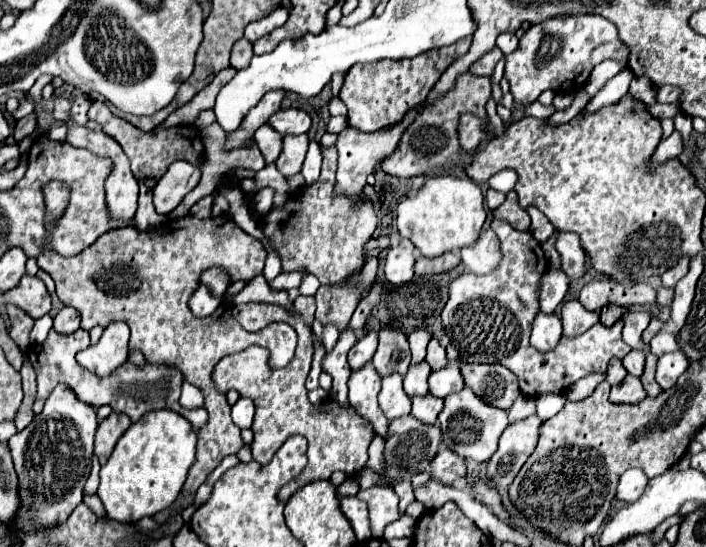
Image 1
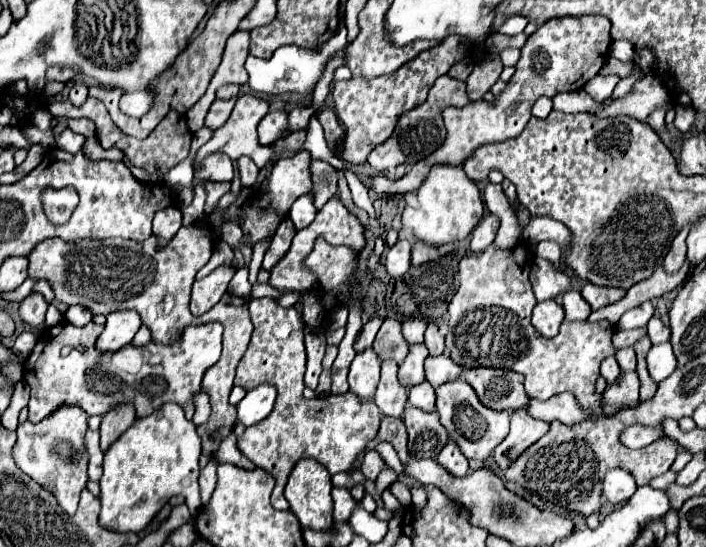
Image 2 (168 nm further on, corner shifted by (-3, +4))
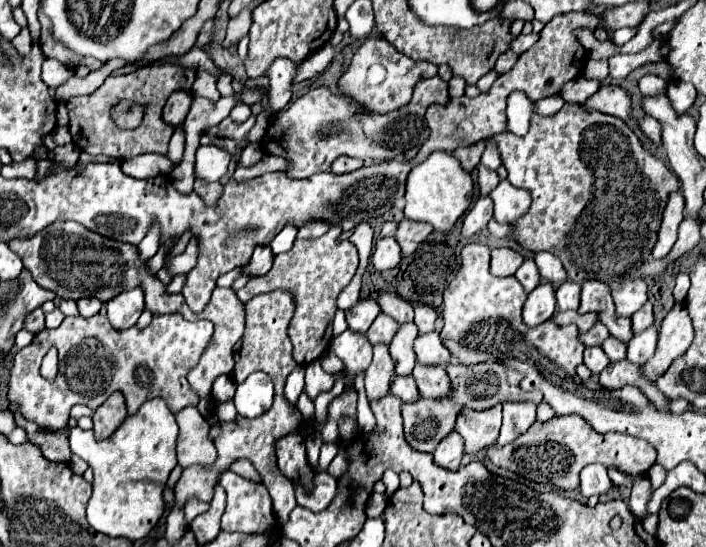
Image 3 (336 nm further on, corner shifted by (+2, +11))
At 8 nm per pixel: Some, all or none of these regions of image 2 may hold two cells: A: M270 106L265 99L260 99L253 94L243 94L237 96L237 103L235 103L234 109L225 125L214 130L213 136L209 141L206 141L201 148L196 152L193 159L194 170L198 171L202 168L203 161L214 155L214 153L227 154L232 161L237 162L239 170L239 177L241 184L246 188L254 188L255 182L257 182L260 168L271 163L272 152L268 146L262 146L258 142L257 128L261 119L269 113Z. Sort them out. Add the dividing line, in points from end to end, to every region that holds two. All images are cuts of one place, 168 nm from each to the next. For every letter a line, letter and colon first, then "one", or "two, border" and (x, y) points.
A: two, border (235, 159), (246, 155), (260, 167)

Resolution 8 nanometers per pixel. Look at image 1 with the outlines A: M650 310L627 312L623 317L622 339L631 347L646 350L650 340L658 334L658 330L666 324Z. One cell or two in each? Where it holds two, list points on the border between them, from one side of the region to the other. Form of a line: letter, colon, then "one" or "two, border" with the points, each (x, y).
A: two, border (652, 314), (641, 333), (641, 339), (647, 345)

